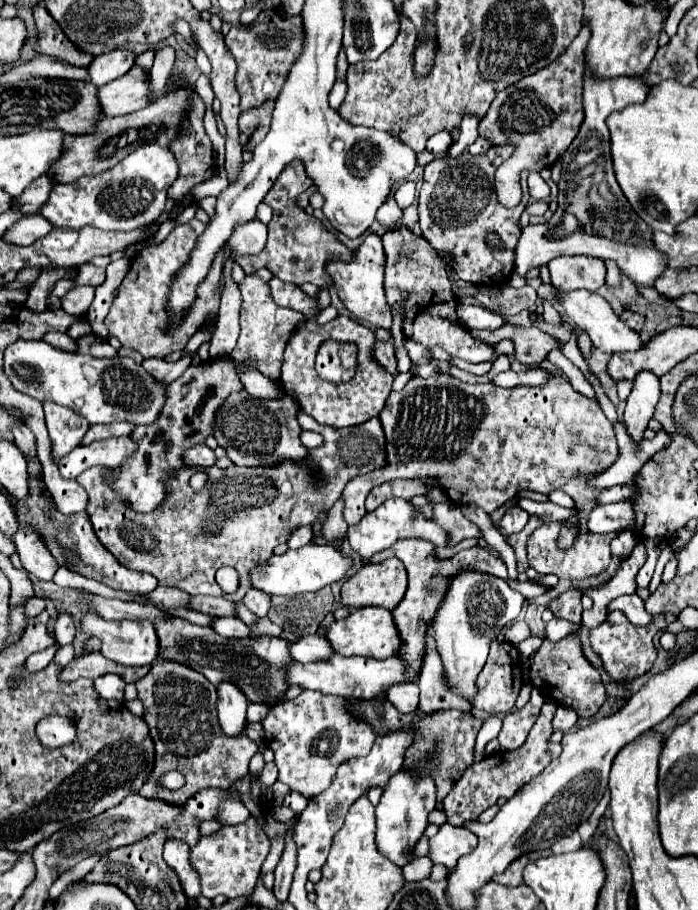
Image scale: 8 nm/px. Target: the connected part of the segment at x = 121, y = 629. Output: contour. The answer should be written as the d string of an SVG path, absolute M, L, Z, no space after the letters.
M95 612L83 616L83 632L97 636L101 640L101 654L109 660L115 660L123 666L147 666L151 664L159 654L159 638L155 632L155 626L149 620L101 620Z

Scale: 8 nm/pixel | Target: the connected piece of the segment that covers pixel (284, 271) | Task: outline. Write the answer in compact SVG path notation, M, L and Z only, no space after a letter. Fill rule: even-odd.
M293 161L287 165L285 172L279 174L273 188L267 192L265 202L273 208L273 220L269 222L269 238L263 252L255 256L241 256L237 258L237 264L243 266L247 274L255 272L257 268L267 268L275 278L283 282L303 284L311 282L315 286L331 286L331 278L325 272L325 262L331 258L339 260L351 260L351 250L343 246L335 234L329 234L329 230L323 226L321 220L315 216L309 216L299 204L297 196L305 192L313 180L305 172L305 164L300 161Z

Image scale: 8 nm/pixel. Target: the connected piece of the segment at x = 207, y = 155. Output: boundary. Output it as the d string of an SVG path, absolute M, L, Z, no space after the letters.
M195 94L193 112L189 116L189 132L173 142L169 148L179 162L179 178L169 188L169 198L183 202L185 192L213 176L213 146L203 128L205 104Z

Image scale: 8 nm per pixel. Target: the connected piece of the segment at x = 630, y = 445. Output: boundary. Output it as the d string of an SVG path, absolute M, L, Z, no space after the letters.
M621 422L615 424L615 432L617 432L617 440L619 440L619 456L613 466L598 477L587 480L587 484L591 488L604 489L631 482L631 478L639 472L639 468L645 460L649 460L655 452L659 452L671 444L671 436L665 430L659 430L655 434L655 438L651 438L651 440L645 438L641 442L633 440Z

